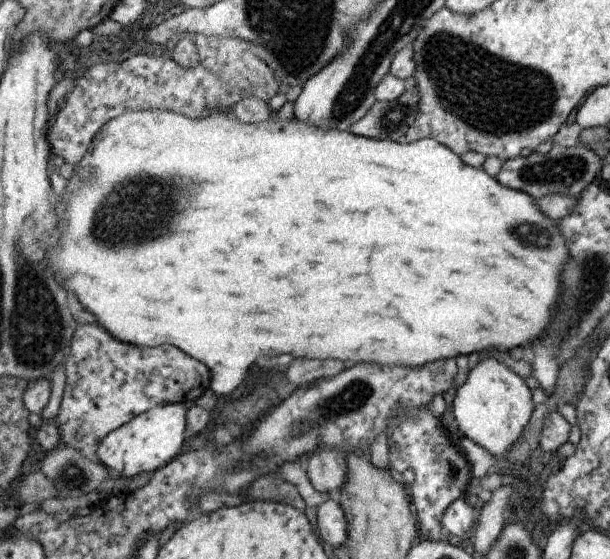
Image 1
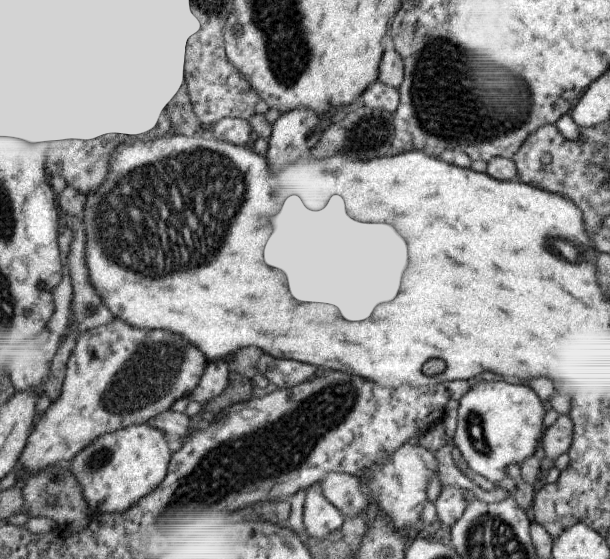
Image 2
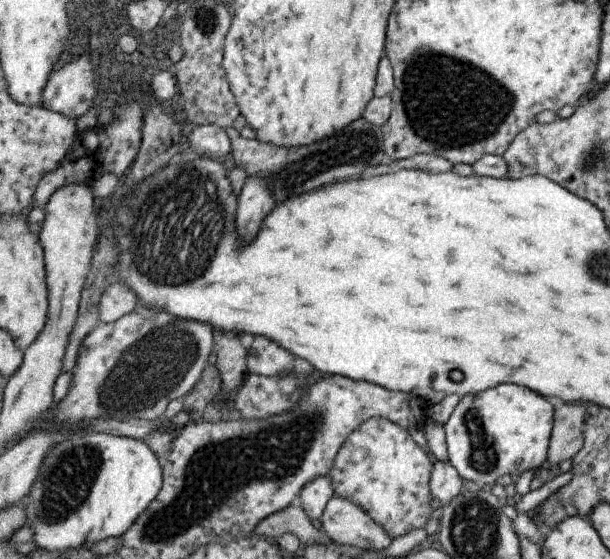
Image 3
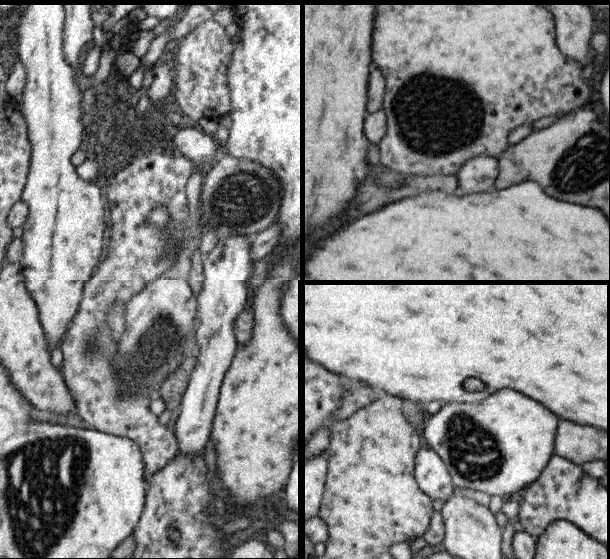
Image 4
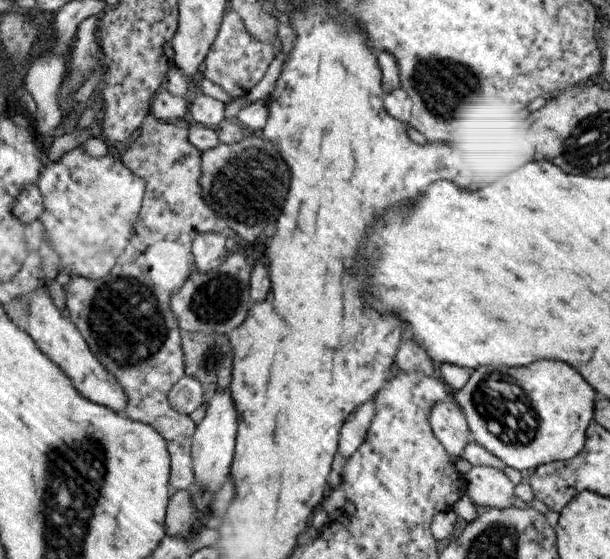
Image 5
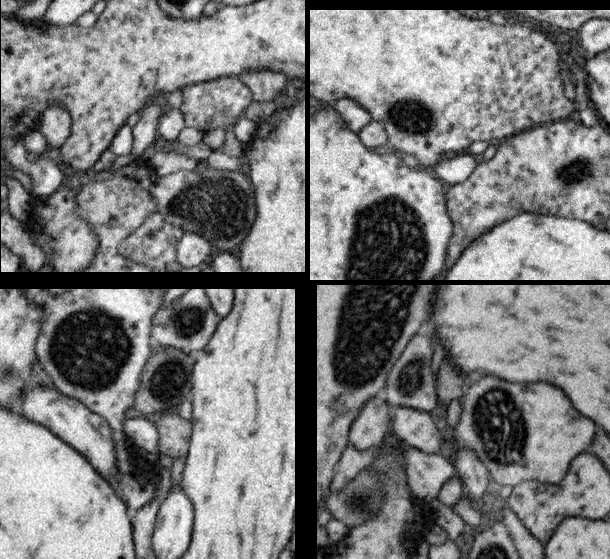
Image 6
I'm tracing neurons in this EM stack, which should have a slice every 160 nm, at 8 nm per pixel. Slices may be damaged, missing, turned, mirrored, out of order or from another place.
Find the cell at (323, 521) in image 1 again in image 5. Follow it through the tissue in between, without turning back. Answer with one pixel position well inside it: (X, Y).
(358, 426)

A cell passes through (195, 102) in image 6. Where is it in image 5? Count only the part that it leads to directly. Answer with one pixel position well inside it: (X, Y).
(238, 61)

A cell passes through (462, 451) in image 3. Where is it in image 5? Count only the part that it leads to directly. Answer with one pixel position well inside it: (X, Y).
(550, 421)

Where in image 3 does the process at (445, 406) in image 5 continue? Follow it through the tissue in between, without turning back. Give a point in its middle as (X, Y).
(447, 486)

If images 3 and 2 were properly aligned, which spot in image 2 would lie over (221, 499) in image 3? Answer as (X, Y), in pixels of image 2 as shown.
(221, 499)

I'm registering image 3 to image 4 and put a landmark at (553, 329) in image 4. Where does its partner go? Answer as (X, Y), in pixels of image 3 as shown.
(556, 324)

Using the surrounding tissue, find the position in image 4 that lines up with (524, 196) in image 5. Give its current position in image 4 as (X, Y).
(499, 224)

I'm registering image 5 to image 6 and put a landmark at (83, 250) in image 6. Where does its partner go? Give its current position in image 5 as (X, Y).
(107, 236)

